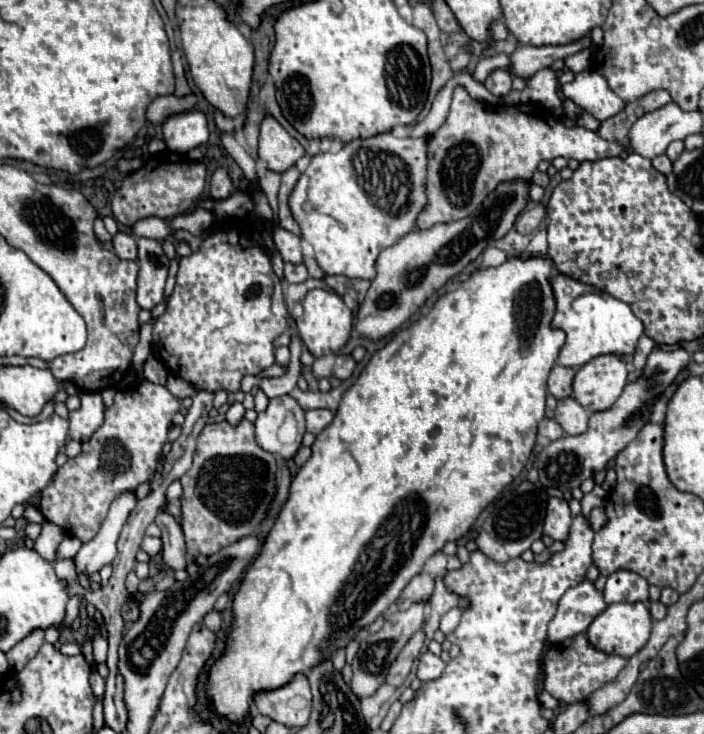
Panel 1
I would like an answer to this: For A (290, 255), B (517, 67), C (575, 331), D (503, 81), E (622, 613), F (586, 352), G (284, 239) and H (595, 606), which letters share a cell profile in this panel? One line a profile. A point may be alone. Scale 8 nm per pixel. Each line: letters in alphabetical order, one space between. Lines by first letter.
A G
B
C F
D
E
H

